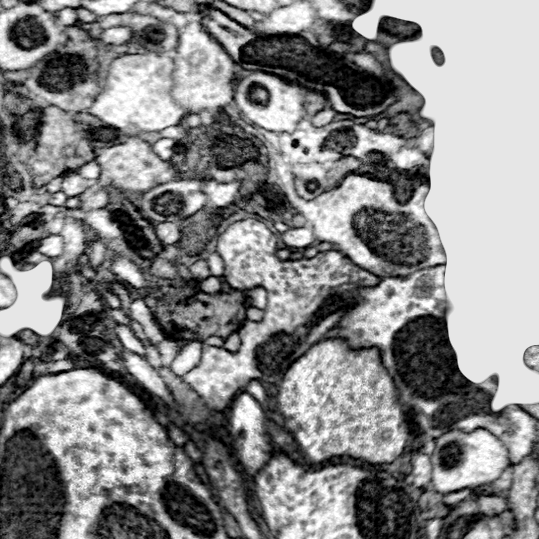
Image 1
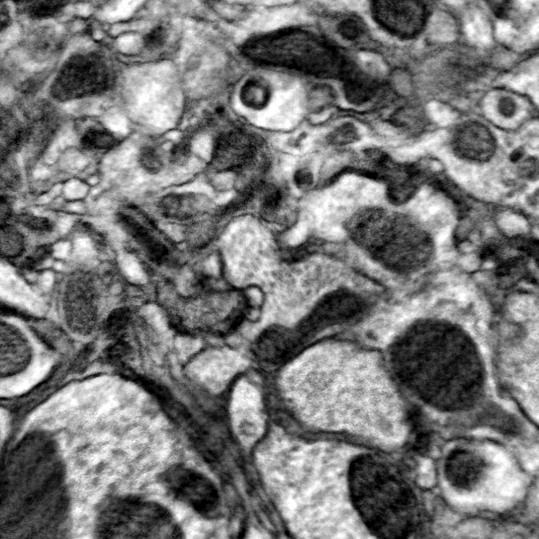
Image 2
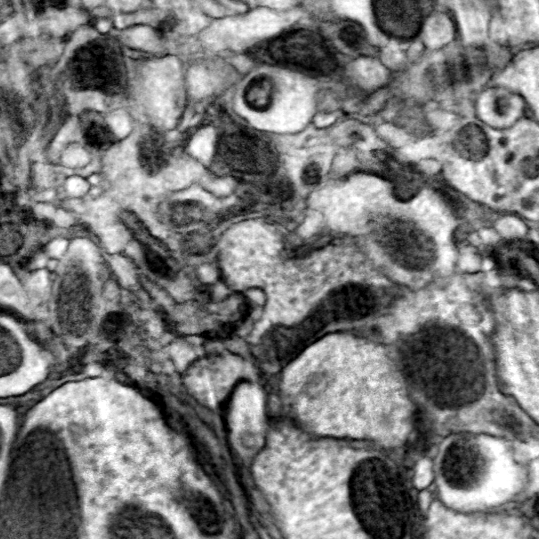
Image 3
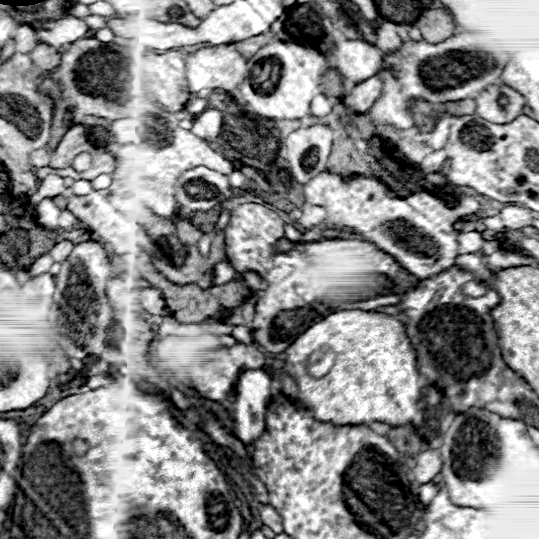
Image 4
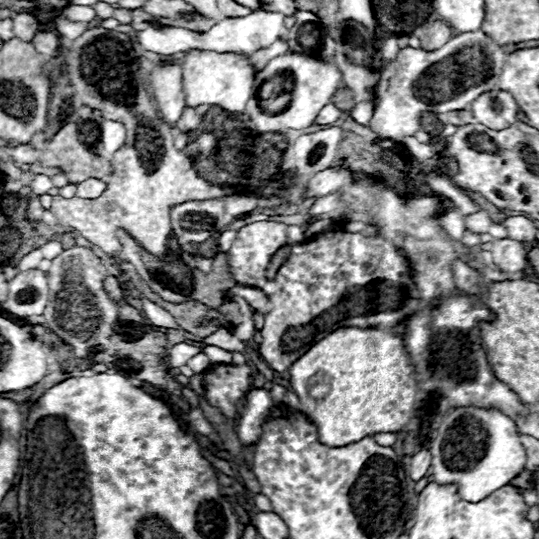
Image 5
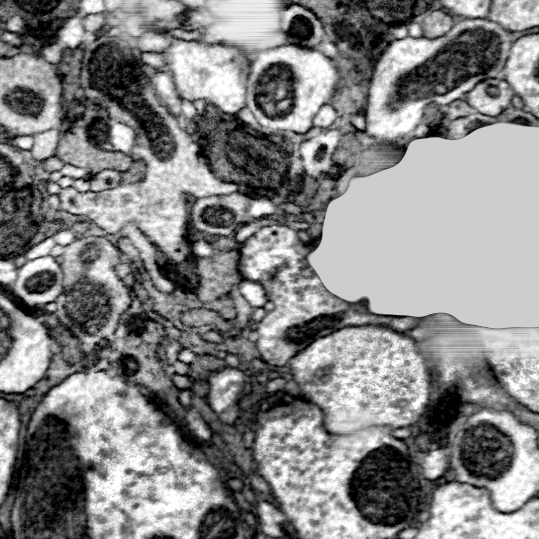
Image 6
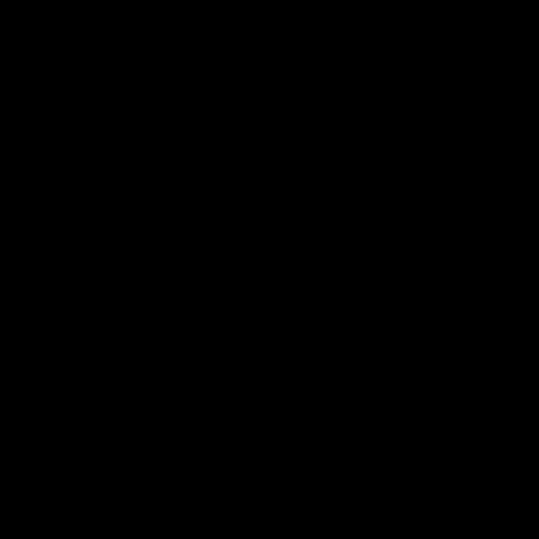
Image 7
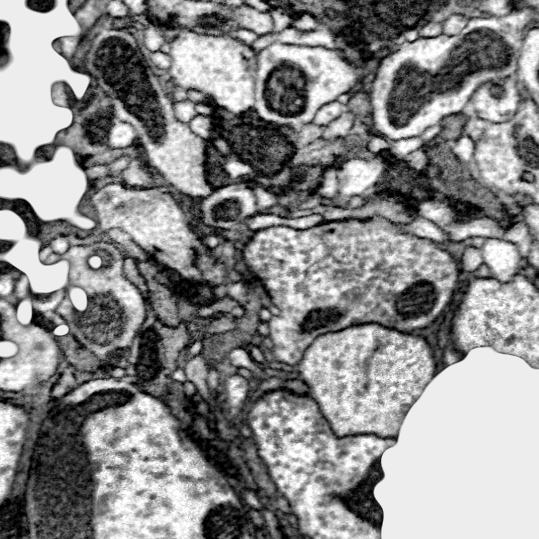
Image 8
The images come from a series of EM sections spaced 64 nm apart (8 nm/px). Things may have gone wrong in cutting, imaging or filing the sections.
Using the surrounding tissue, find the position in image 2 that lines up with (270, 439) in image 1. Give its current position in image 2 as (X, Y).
(266, 416)

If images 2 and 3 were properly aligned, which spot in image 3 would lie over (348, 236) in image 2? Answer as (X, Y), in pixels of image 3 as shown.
(358, 232)

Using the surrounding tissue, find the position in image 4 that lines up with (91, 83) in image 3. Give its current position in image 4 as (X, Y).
(91, 91)

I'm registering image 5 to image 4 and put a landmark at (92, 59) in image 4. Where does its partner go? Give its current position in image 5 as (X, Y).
(91, 46)

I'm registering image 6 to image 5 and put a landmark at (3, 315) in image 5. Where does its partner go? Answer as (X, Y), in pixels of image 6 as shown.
(11, 304)

